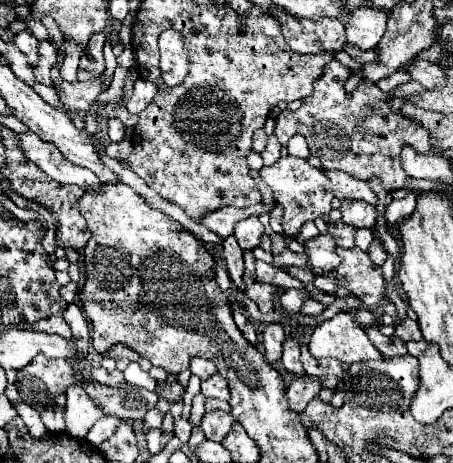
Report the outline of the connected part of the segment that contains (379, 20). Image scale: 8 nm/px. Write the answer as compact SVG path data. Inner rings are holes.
M359 7L351 11L351 17L347 19L345 25L347 43L359 47L361 51L375 49L385 29L387 29L387 13L383 9Z

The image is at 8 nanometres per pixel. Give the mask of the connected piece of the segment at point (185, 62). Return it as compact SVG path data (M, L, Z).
M163 31L159 35L159 51L163 83L167 87L179 85L189 69L189 53L183 47L183 35L179 31Z

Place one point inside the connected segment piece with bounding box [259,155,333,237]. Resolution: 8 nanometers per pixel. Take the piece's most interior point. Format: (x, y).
(305, 192)

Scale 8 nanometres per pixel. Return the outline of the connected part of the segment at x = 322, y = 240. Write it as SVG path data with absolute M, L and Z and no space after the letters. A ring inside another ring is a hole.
M331 233L317 235L315 239L307 241L305 247L307 247L307 255L309 255L309 265L313 267L315 275L323 275L323 273L335 269L341 261L341 257L337 255L337 241Z

